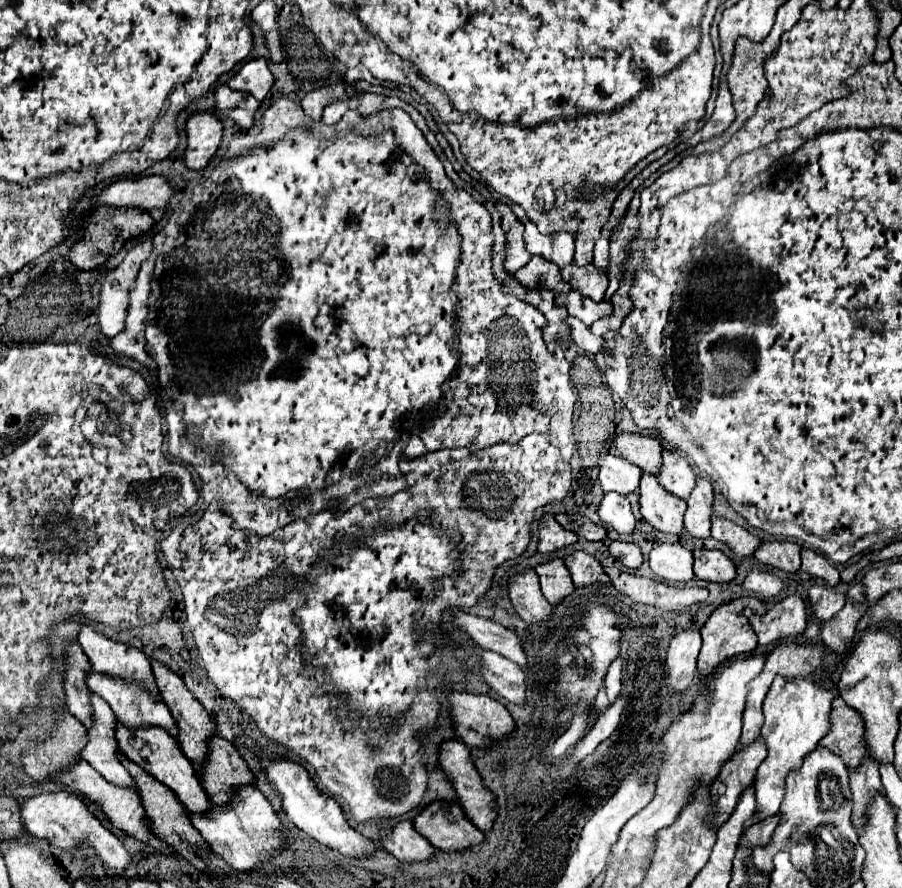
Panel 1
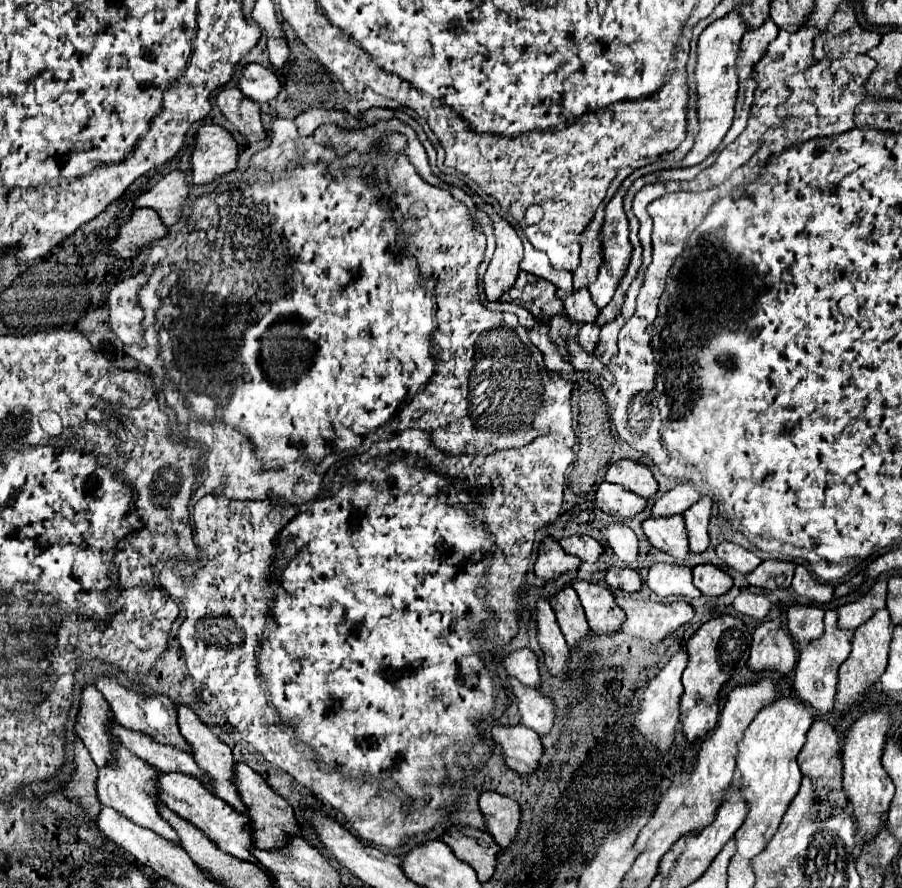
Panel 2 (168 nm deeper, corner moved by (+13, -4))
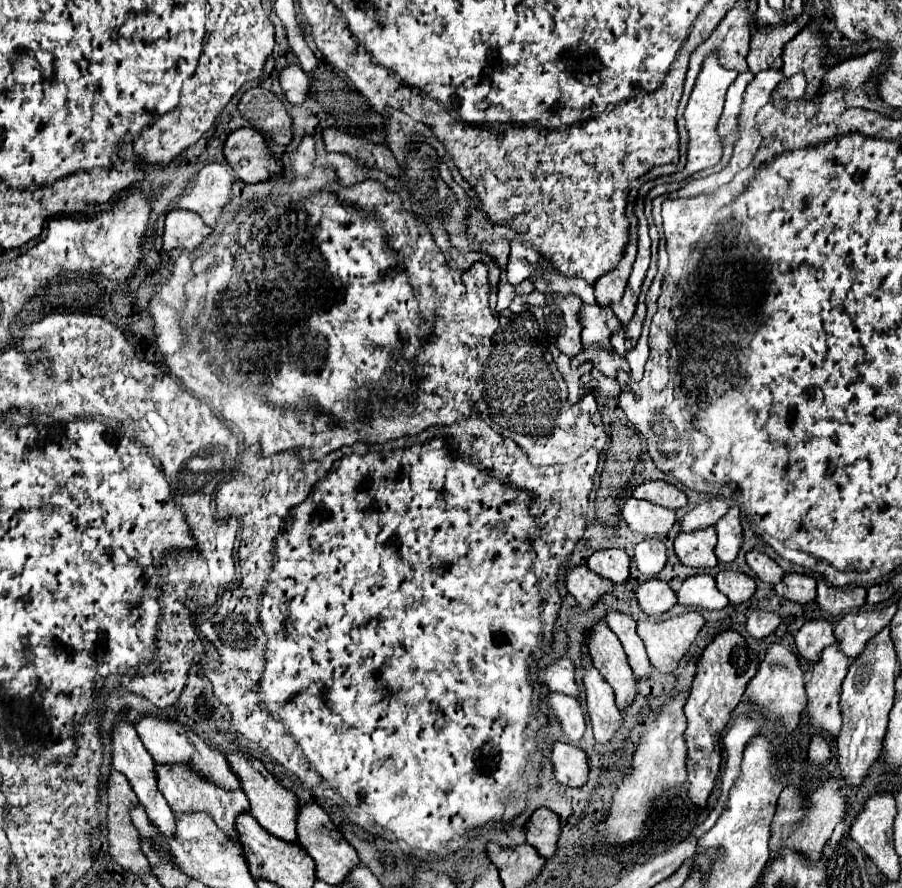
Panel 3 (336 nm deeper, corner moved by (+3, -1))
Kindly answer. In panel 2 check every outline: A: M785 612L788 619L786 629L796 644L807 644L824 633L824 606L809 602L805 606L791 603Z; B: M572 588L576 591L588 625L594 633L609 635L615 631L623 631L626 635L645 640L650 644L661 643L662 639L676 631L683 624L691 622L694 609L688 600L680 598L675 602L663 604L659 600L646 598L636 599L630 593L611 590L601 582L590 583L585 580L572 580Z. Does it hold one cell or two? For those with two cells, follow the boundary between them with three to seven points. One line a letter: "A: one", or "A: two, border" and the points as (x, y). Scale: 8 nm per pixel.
A: one
B: two, border (612, 590), (613, 600), (622, 611), (621, 630)

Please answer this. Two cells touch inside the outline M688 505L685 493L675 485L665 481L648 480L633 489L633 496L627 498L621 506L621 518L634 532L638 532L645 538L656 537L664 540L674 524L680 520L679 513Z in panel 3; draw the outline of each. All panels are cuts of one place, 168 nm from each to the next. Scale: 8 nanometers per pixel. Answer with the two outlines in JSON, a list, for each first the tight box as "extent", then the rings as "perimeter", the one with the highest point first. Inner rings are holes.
[{"extent":[633,480,688,513],"perimeter":[[[648,480],[639,484],[633,489],[633,496],[677,513],[684,511],[688,505],[685,493],[663,480]]]},{"extent":[621,496,680,540],"perimeter":[[[630,496],[621,506],[621,518],[634,532],[645,538],[664,540],[674,524],[680,520],[679,513],[665,509],[646,500]]]}]

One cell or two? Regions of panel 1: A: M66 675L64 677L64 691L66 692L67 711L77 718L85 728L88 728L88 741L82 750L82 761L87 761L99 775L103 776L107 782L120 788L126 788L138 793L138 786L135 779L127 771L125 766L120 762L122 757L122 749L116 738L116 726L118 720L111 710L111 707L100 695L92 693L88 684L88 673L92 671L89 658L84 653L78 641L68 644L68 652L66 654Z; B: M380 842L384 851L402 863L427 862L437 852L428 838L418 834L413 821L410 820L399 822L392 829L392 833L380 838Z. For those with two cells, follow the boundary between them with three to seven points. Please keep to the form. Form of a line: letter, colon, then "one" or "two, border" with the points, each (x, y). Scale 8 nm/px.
A: two, border (91, 692), (89, 697), (91, 725), (87, 727)
B: one

